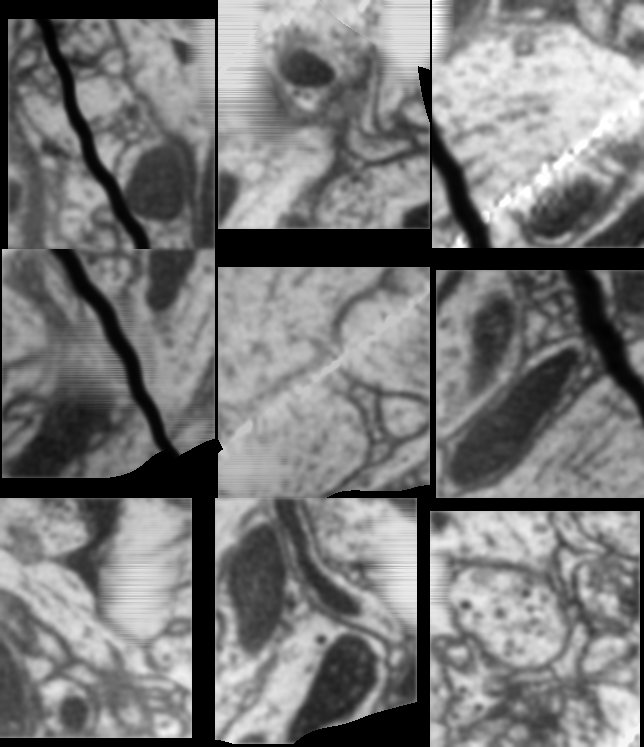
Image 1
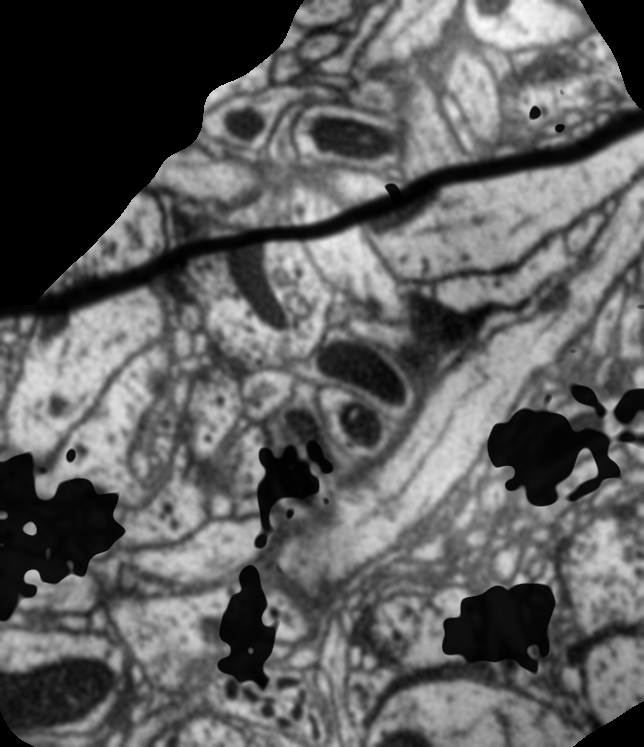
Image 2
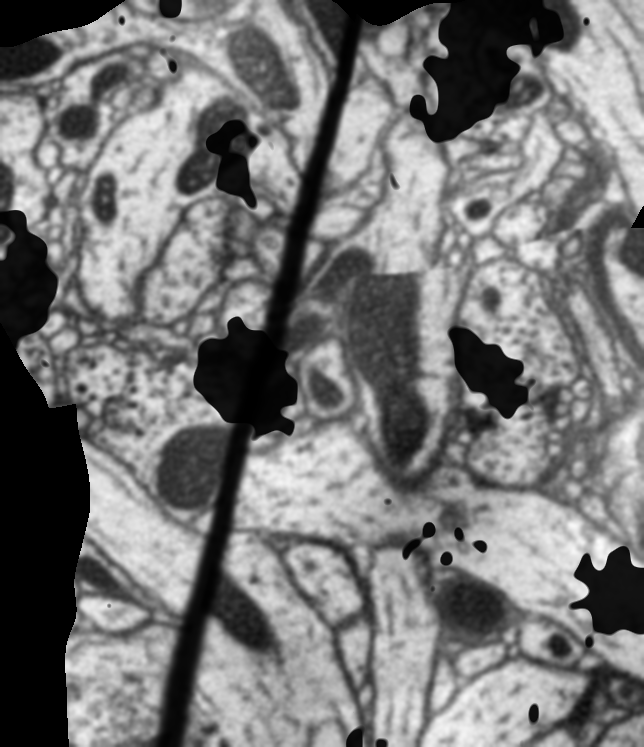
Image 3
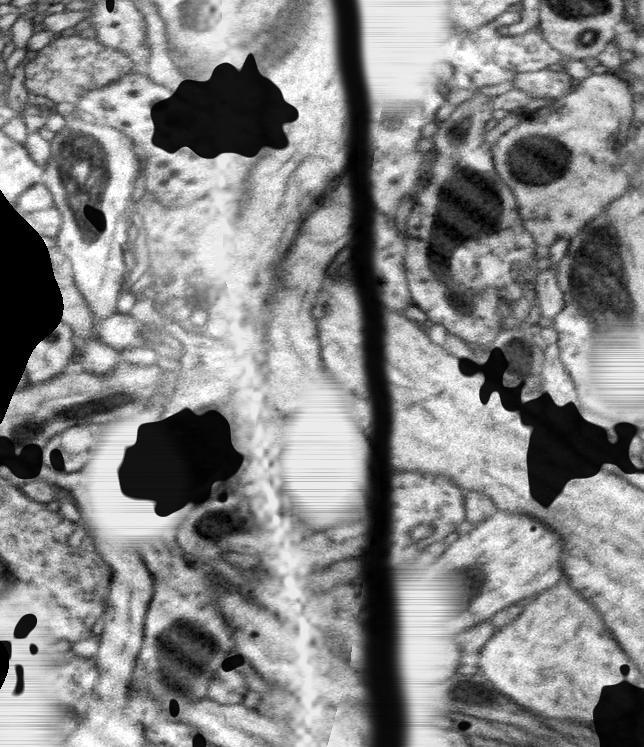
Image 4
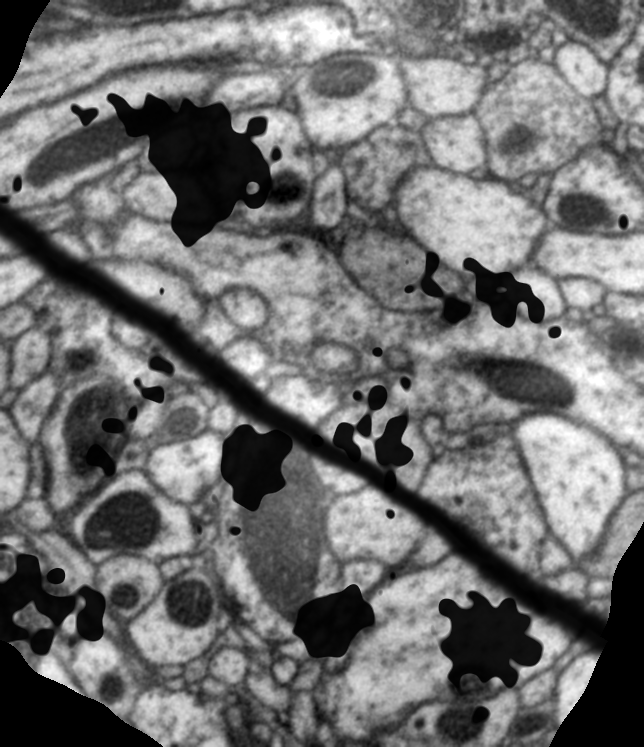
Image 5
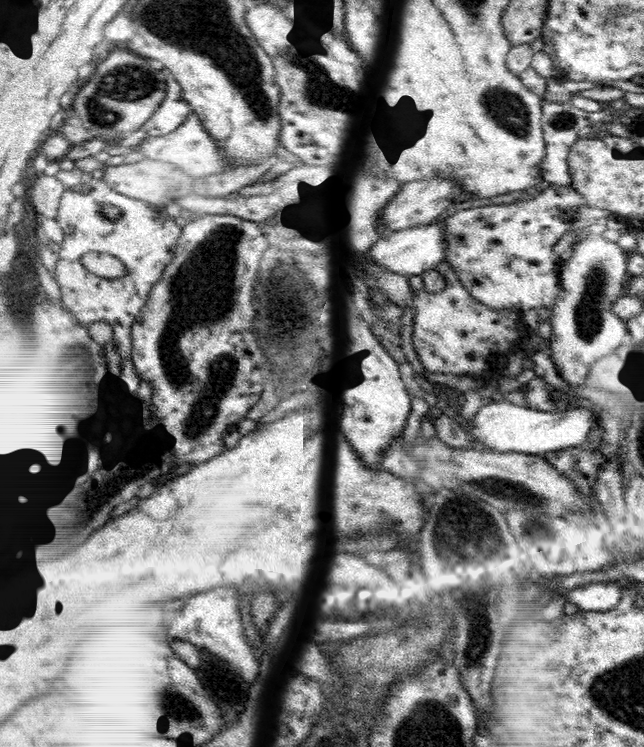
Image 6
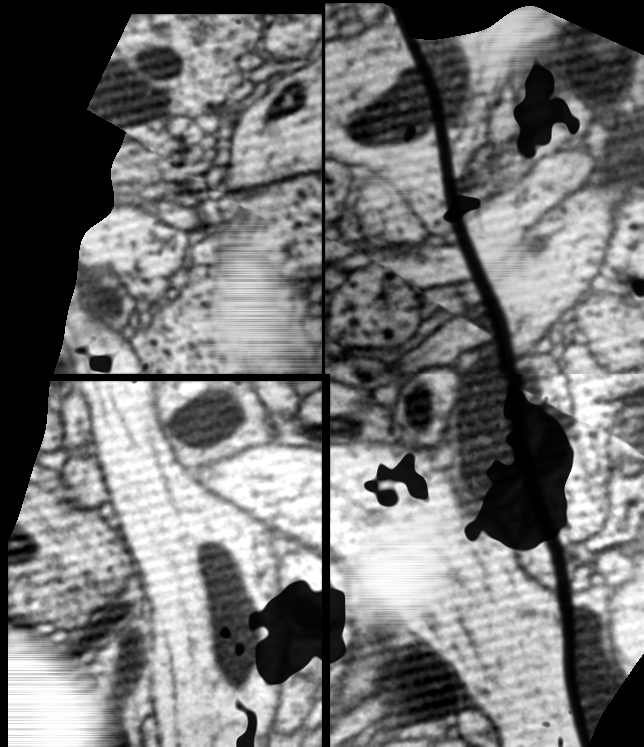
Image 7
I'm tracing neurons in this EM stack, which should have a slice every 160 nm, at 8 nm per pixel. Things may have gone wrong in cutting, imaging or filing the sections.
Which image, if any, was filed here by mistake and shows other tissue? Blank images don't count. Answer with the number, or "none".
5

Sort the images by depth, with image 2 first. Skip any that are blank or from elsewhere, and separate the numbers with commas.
2, 3, 7, 1, 6, 4

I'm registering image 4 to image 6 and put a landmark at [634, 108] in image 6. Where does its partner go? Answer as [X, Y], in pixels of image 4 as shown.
[60, 5]

